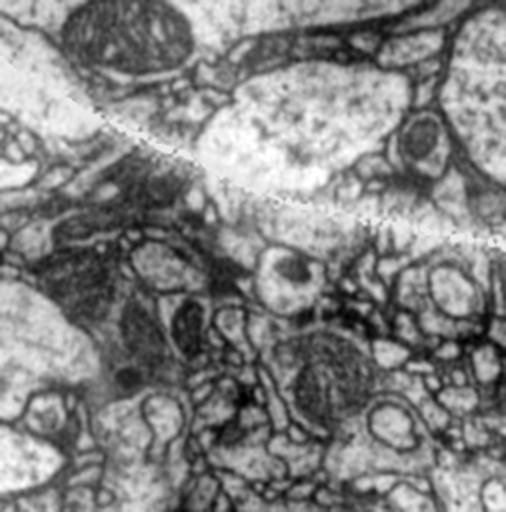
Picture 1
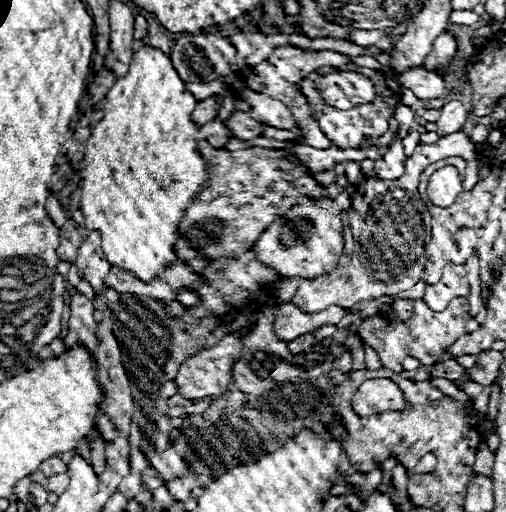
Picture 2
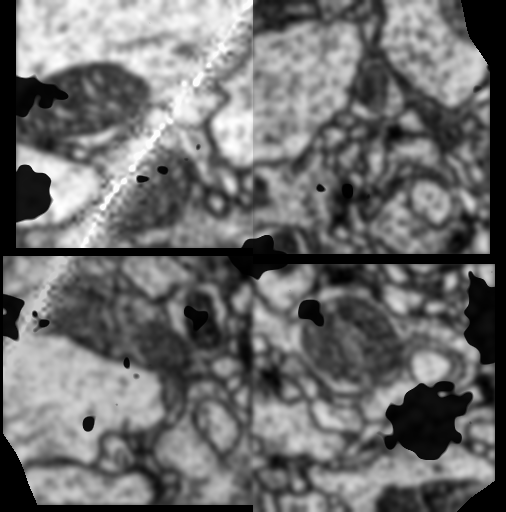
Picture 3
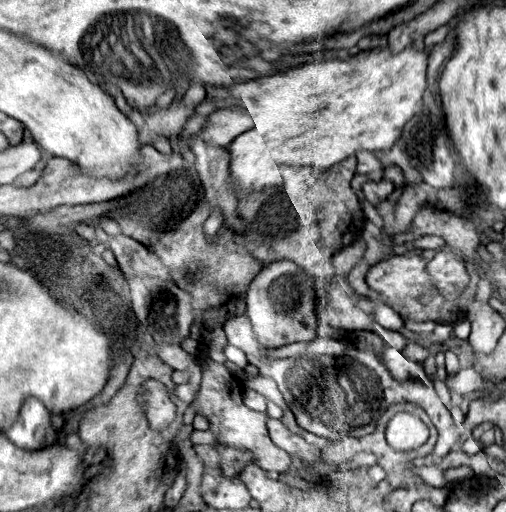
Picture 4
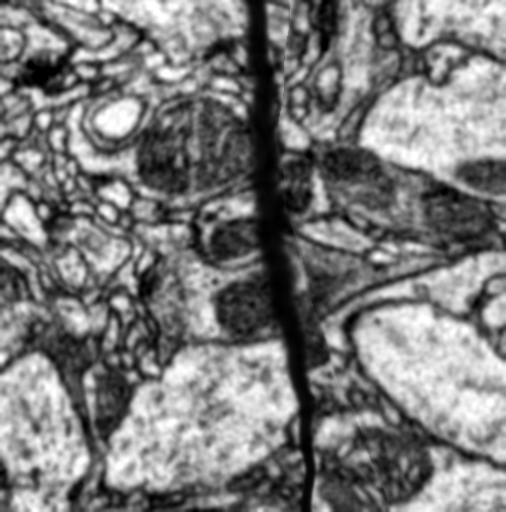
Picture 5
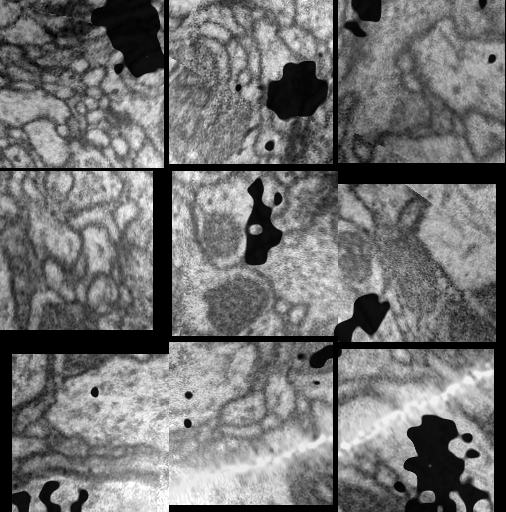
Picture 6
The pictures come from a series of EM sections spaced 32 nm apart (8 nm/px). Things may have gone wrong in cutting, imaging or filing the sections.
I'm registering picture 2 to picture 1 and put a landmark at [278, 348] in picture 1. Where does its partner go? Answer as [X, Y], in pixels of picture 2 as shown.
[338, 282]

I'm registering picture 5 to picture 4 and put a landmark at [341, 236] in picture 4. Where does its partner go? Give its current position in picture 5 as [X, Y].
[156, 274]

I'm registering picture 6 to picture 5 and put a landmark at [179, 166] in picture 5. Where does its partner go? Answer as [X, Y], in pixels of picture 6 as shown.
[190, 129]

